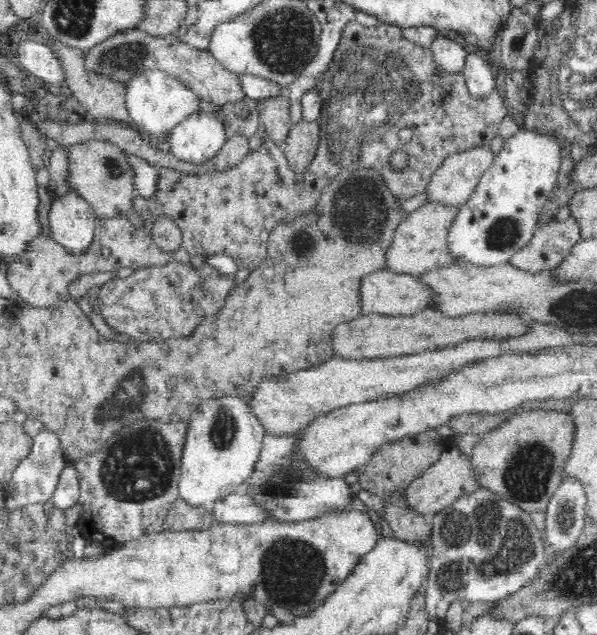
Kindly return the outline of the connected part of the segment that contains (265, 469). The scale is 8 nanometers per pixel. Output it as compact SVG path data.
M304 429L291 433L266 434L252 474L238 491L248 498L266 519L274 523L290 523L324 515L326 512L350 508L355 495L342 477L330 477L318 471L310 461L300 455Z

